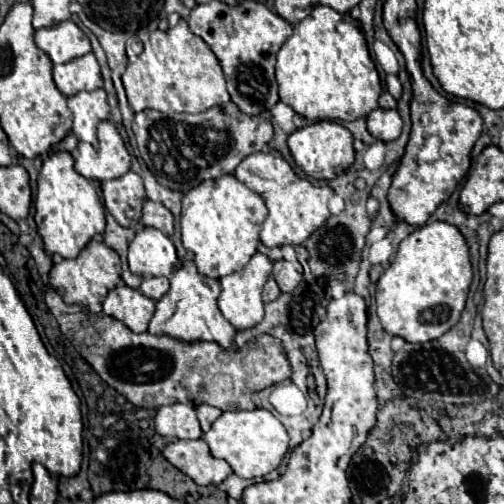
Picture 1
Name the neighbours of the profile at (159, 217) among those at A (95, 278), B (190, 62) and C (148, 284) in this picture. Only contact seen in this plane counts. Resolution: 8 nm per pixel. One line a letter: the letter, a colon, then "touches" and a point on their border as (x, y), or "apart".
A: apart
B: apart
C: apart

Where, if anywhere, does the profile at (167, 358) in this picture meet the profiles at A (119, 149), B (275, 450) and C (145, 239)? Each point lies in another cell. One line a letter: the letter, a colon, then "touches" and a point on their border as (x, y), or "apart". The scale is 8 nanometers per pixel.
A: apart
B: touches (238, 410)
C: apart

